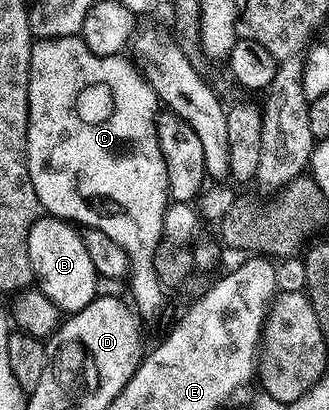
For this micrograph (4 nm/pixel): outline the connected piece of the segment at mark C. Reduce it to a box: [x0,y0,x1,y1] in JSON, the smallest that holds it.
[26,35,170,313]

